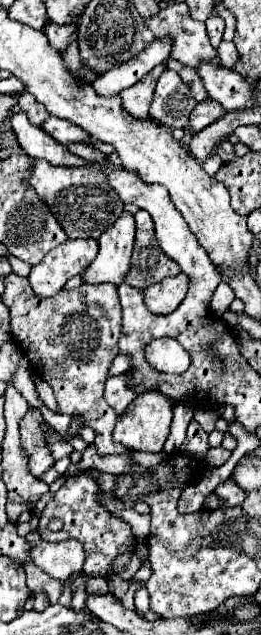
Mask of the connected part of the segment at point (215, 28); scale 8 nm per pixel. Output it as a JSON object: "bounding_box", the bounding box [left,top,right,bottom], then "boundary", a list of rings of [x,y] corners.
{"bounding_box":[205,17,225,49],"boundary":[[[209,17],[209,21],[205,21],[205,25],[207,25],[207,35],[211,39],[211,45],[217,49],[222,41],[225,23],[221,17]]]}

